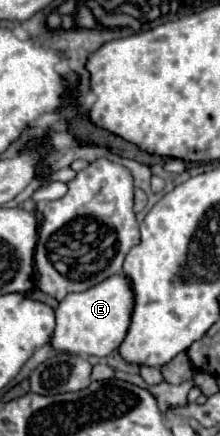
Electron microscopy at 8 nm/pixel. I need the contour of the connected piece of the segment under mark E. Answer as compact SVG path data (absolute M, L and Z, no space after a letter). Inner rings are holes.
M120 273L114 277L104 279L104 283L98 283L96 287L90 287L82 293L68 293L56 307L56 327L50 337L52 349L74 353L74 355L94 355L94 357L106 357L118 345L122 343L130 313L132 313L132 289L128 279L124 279Z

